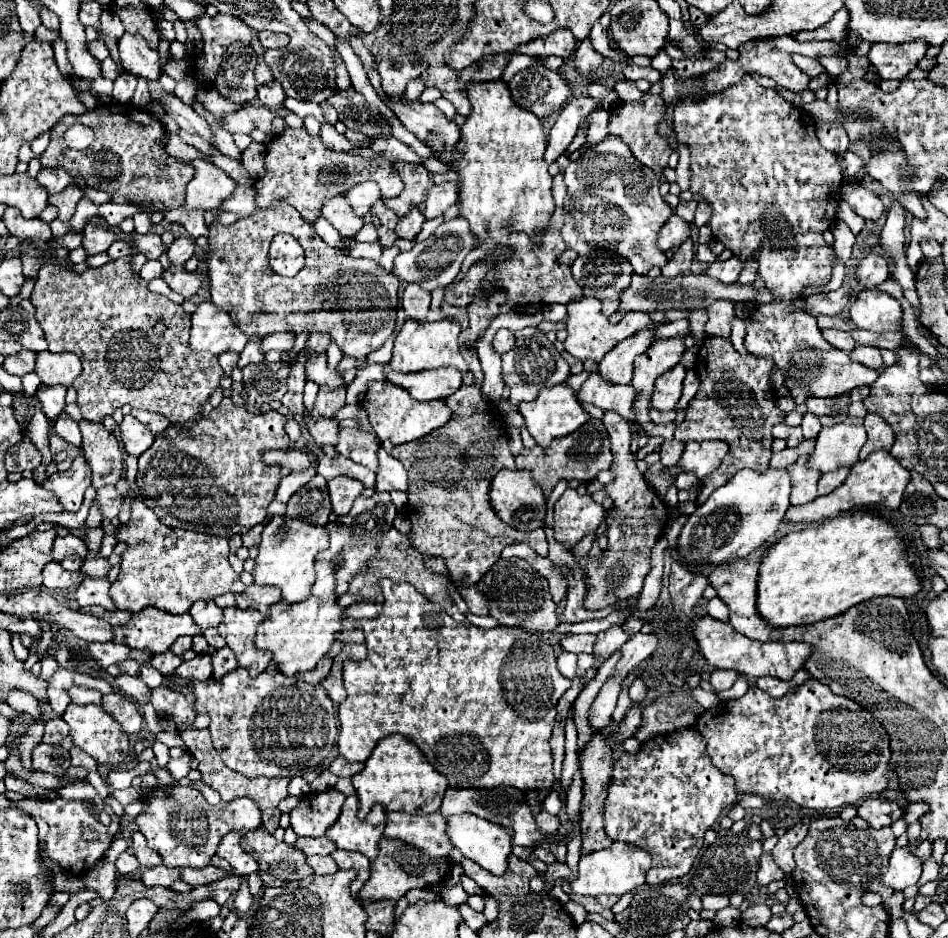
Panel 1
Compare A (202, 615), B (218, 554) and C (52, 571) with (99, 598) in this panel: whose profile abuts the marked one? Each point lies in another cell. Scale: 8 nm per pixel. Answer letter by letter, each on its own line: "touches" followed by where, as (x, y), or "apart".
A: apart
B: touches (111, 597)
C: touches (78, 583)

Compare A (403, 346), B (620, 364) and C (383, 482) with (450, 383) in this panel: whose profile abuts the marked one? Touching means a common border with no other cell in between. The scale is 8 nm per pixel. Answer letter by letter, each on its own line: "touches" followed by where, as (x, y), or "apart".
A: touches (425, 369)
B: apart
C: apart

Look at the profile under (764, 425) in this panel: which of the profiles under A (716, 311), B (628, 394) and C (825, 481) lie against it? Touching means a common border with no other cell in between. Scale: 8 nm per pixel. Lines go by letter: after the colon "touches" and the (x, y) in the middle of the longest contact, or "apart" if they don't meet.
A: touches (718, 336)
B: apart
C: apart

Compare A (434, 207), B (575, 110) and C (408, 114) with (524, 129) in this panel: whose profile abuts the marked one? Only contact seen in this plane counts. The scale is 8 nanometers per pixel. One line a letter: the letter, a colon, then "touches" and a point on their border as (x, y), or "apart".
A: touches (456, 191)
B: touches (544, 152)
C: touches (455, 143)

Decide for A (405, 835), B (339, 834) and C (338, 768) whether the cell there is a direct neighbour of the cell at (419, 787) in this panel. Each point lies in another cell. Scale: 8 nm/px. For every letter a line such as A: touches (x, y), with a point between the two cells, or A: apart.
A: touches (410, 814)
B: touches (365, 815)
C: touches (360, 770)

